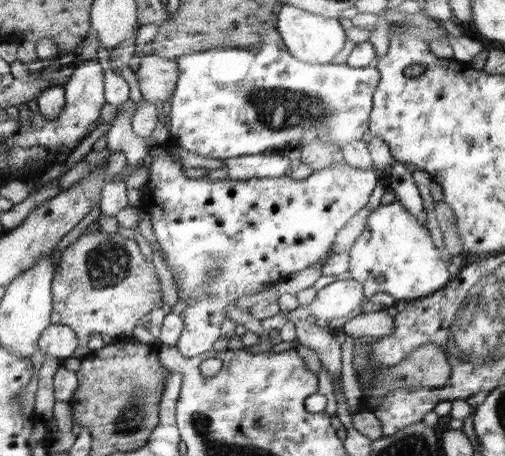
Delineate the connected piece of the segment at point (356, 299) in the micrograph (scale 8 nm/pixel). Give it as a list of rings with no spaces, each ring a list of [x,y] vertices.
[[[335,280],[317,291],[310,305],[299,306],[286,313],[287,320],[297,322],[315,316],[318,321],[335,320],[335,318],[353,318],[355,310],[362,306],[365,299],[364,286],[356,280]]]

